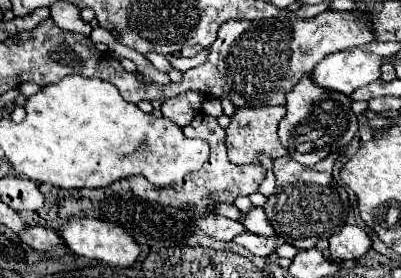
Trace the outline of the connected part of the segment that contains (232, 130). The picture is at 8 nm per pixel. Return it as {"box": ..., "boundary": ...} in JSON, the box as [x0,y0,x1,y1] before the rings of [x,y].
{"box":[226,105,288,165],"boundary":[[[268,105],[268,107],[236,107],[232,121],[226,129],[226,147],[228,147],[228,159],[234,165],[252,165],[258,163],[258,155],[266,153],[270,159],[284,157],[288,151],[280,145],[276,127],[280,119],[284,117],[286,107],[284,105]]]}

